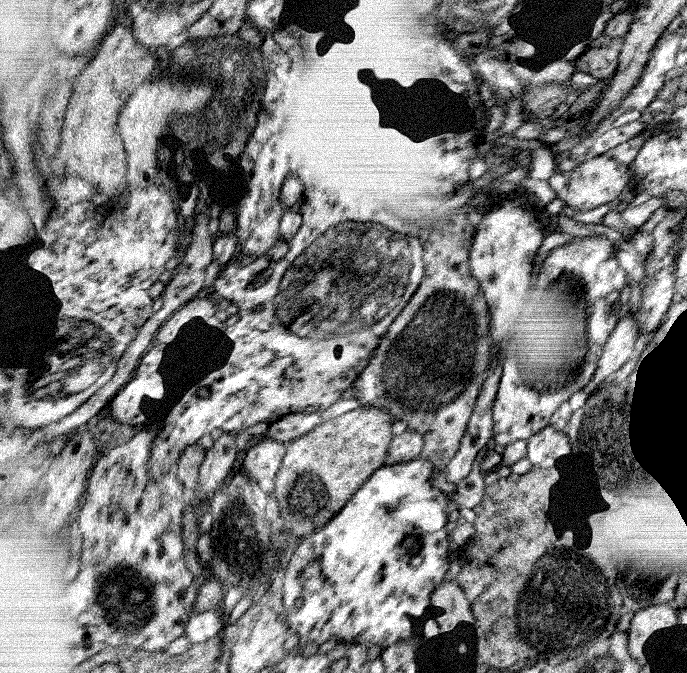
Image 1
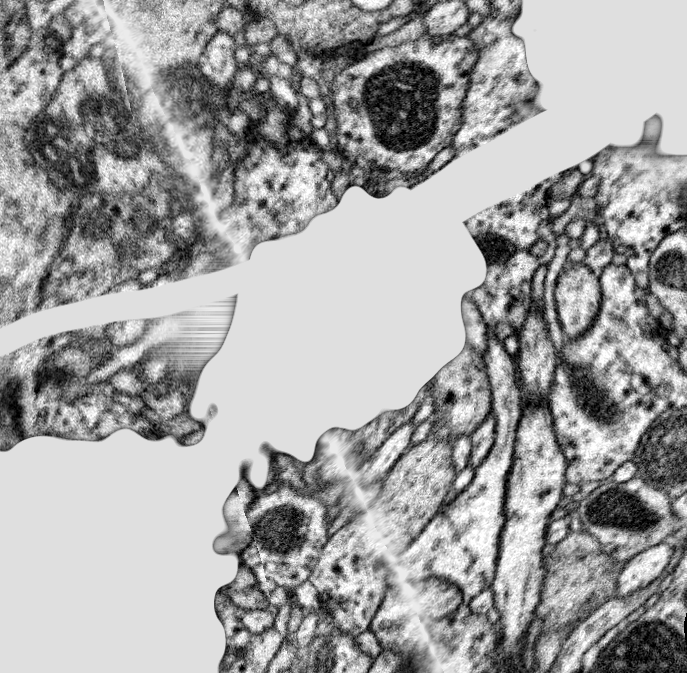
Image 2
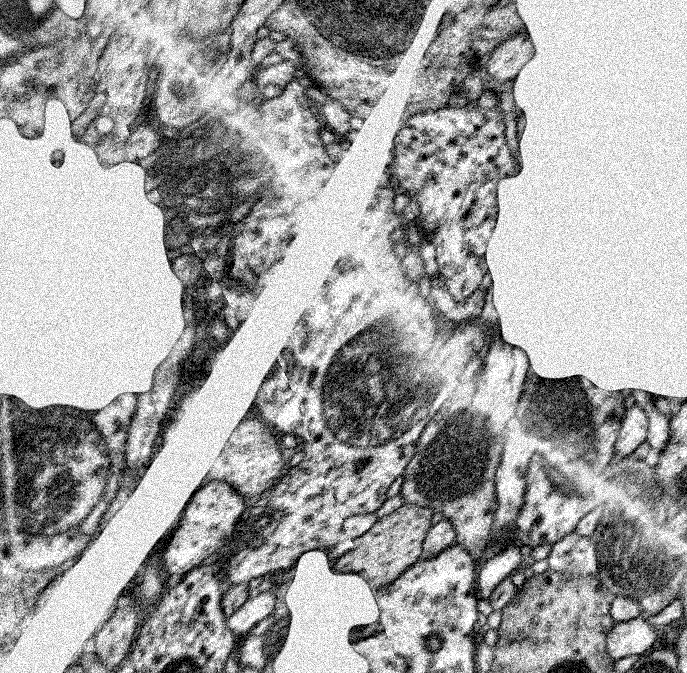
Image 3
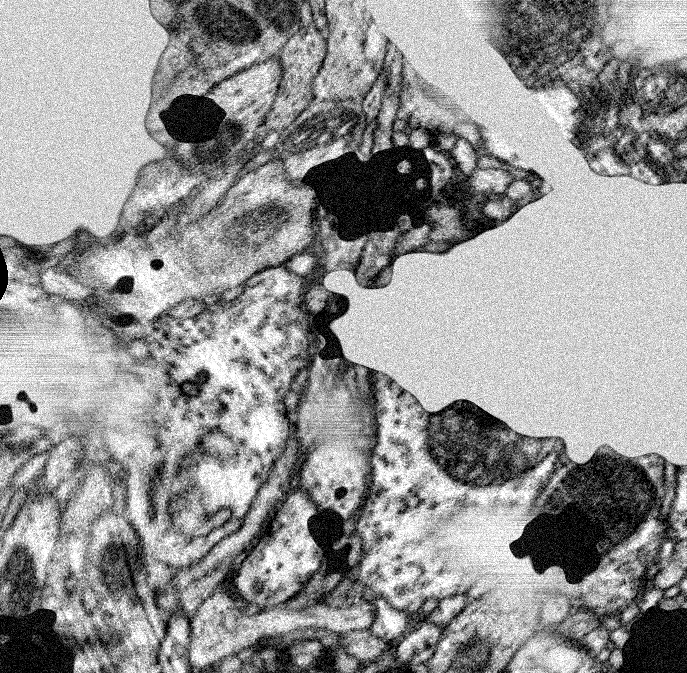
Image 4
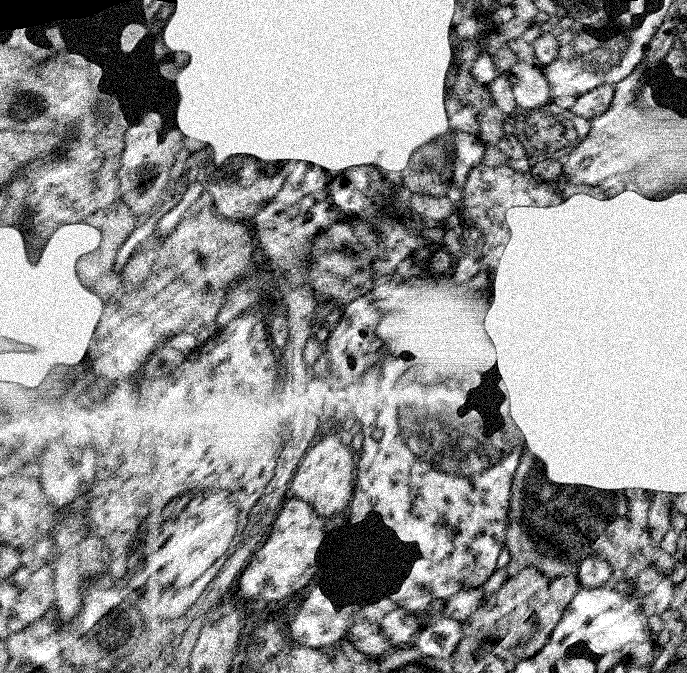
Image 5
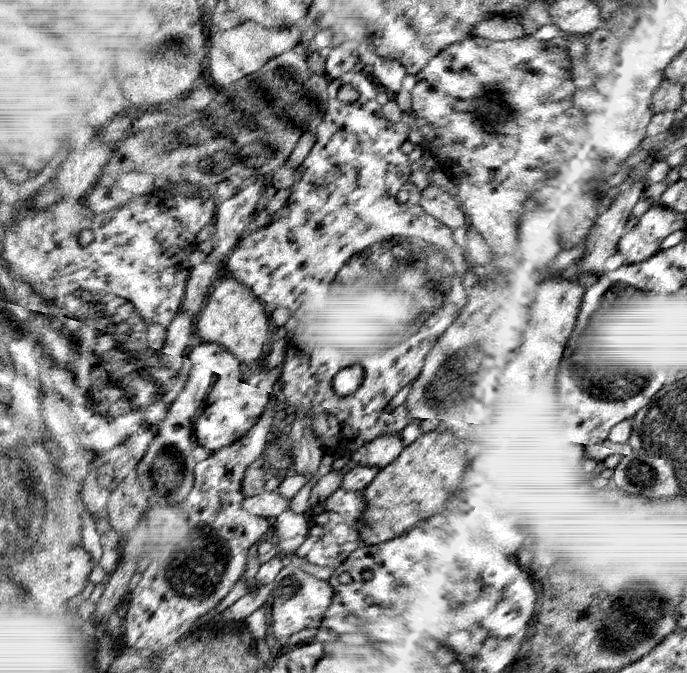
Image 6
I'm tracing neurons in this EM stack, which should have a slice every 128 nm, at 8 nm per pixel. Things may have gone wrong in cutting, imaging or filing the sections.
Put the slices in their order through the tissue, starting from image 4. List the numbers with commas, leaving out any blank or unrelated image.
4, 5, 1, 3, 6, 2

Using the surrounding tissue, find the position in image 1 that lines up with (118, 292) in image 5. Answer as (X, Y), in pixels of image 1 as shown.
(36, 114)

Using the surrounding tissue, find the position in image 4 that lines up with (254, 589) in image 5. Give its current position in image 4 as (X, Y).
(257, 585)

